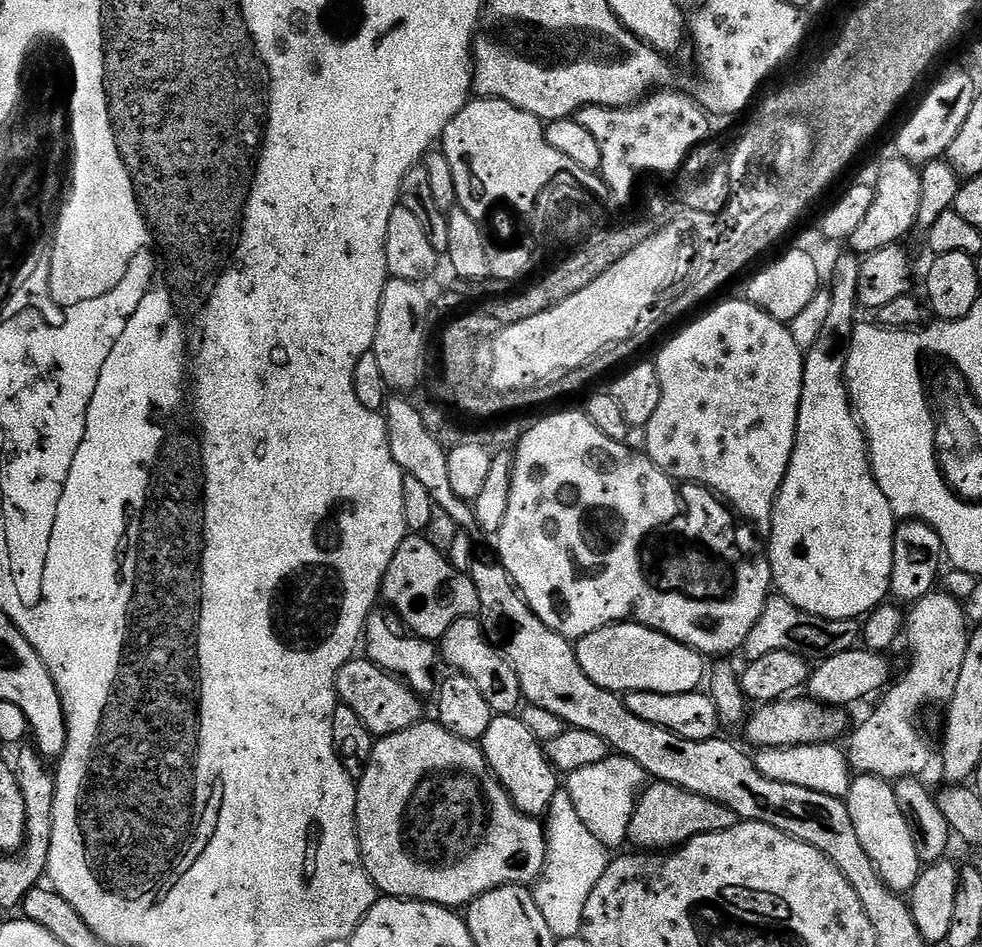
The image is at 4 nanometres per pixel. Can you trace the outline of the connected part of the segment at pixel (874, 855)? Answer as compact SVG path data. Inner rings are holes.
M857 775L854 780L849 788L847 785L846 803L862 847L866 854L870 854L870 862L874 862L887 888L901 894L911 893L920 877L922 865L914 846L914 834L898 807L895 787L882 777Z

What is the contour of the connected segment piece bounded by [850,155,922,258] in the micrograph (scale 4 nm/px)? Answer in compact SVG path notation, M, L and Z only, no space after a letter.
M893 155L891 159L881 166L880 177L874 180L870 210L866 210L866 218L862 218L850 241L851 251L860 258L891 244L900 244L903 236L917 227L918 202L922 198L920 168L898 155Z

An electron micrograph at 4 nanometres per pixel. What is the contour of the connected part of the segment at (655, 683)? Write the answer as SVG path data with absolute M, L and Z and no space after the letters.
M621 622L608 624L602 630L594 630L594 634L586 634L581 640L575 641L576 657L582 670L600 688L617 694L629 692L653 692L654 694L686 694L697 691L700 683L705 683L705 657L695 652L690 646L662 634L658 630L648 628L645 624Z

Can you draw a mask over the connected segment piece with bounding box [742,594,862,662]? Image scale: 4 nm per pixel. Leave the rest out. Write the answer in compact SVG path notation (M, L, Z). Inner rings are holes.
M773 595L762 610L762 618L754 622L754 630L746 638L742 649L745 661L757 660L766 654L774 654L774 650L790 650L812 662L826 658L834 658L834 654L842 654L846 650L857 647L862 640L862 624L860 620L831 620L818 618L814 614L806 614L798 610L785 596Z

